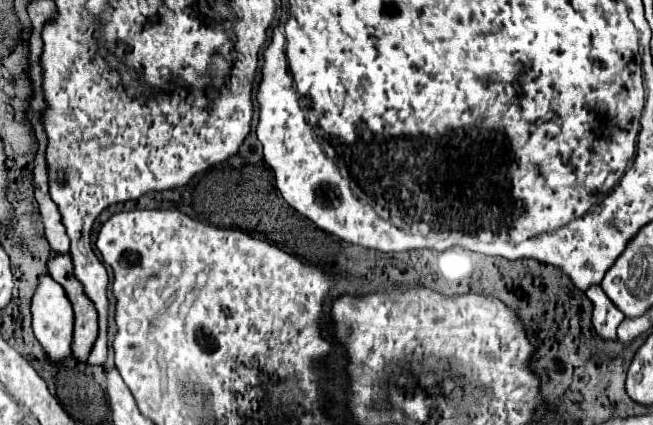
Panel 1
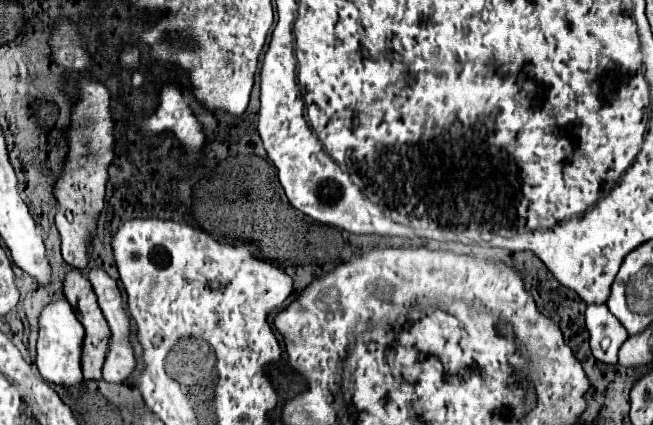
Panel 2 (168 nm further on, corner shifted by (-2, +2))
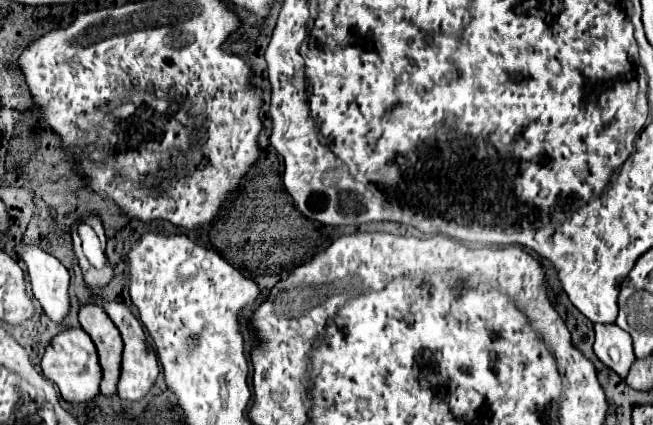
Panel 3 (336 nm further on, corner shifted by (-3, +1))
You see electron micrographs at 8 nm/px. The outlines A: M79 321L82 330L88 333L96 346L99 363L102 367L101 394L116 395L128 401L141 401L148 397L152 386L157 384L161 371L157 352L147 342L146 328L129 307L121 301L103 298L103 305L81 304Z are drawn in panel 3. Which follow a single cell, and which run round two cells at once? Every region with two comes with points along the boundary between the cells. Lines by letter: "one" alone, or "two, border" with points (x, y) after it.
A: two, border (102, 305), (122, 339), (117, 393)

